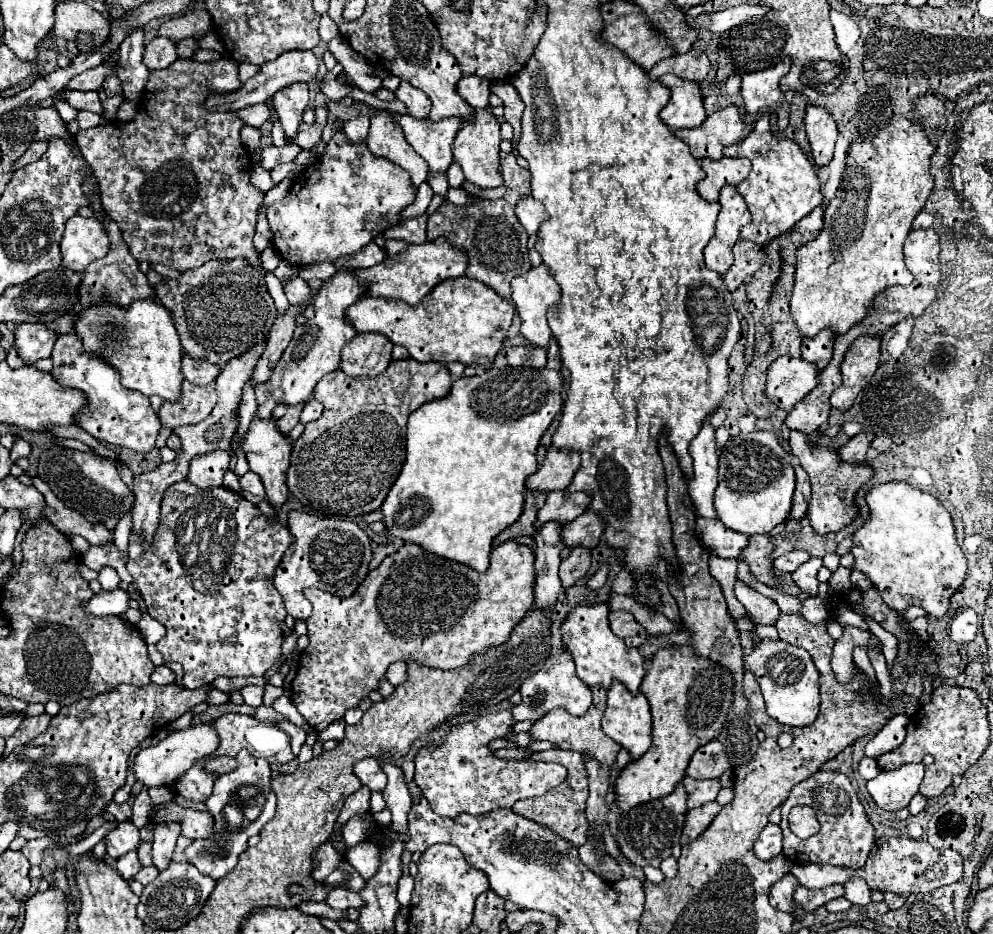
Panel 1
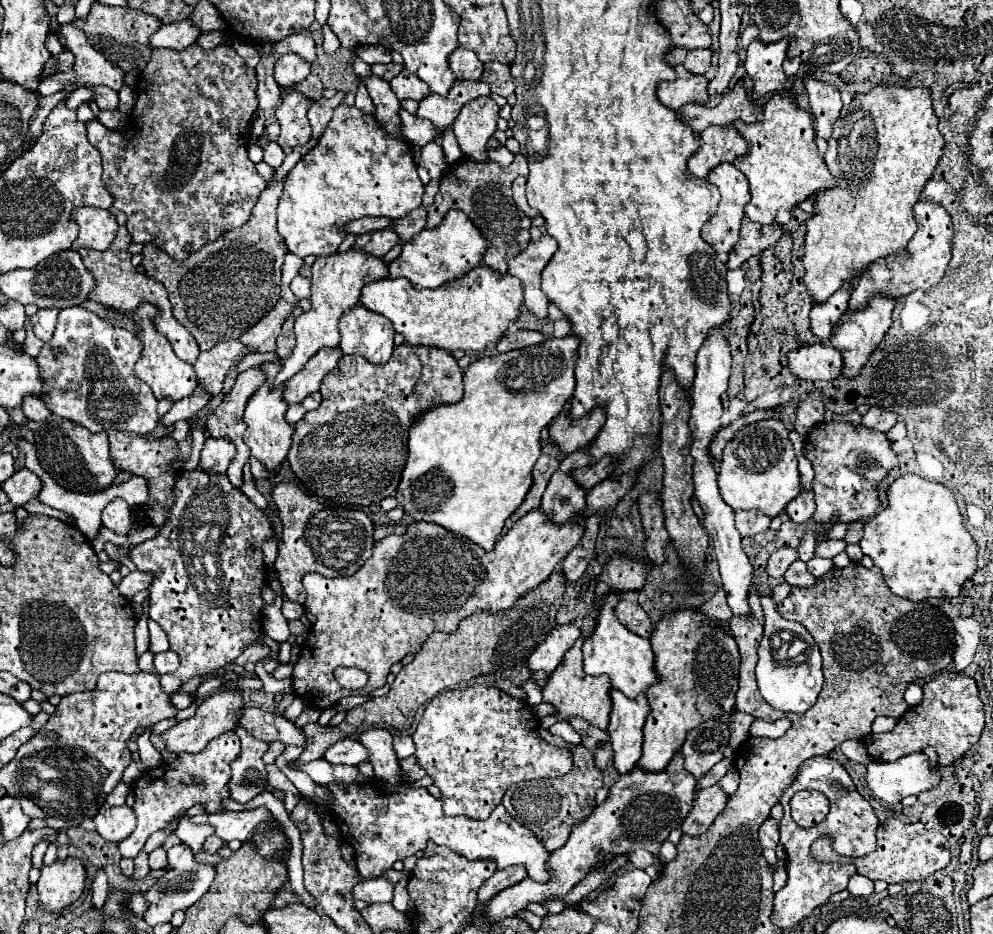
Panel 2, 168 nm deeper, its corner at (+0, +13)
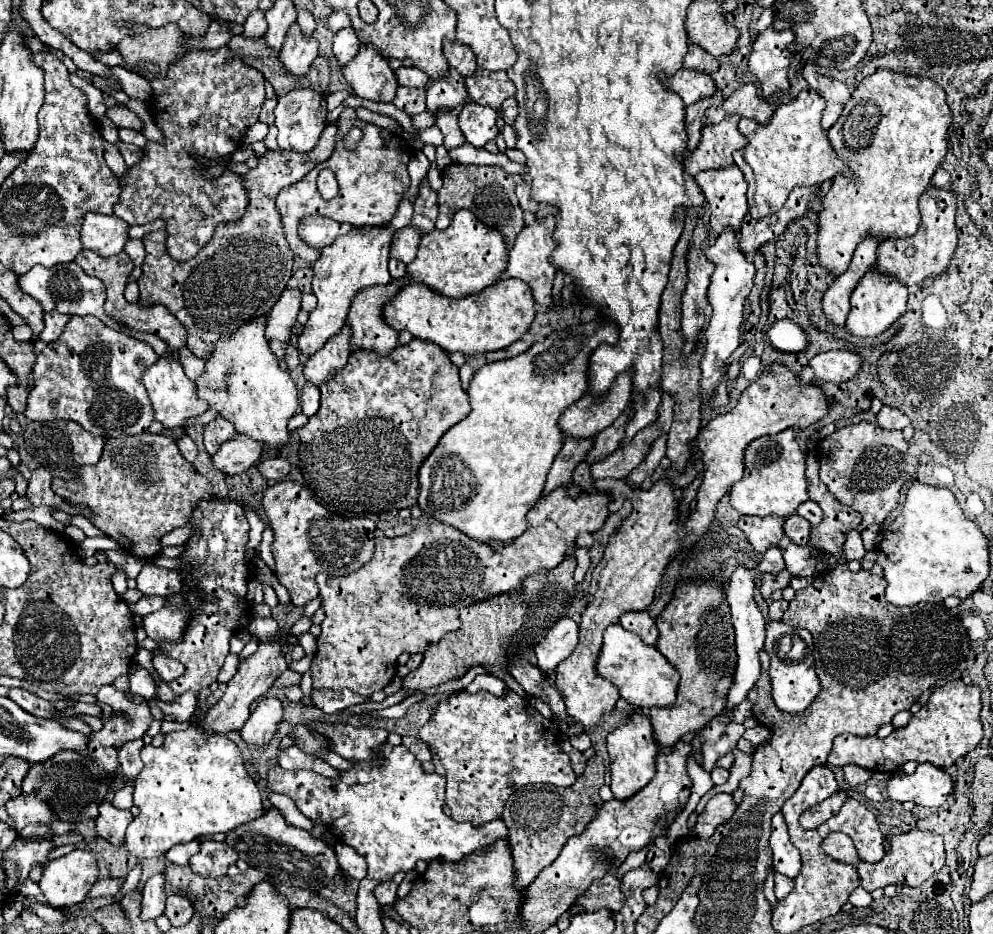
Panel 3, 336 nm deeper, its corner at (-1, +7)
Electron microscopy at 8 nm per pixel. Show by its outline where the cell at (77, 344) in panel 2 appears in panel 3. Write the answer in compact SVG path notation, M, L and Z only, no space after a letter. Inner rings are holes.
M71 317L61 337L53 343L47 343L35 361L35 387L27 397L25 417L33 421L69 419L81 423L81 427L89 433L107 439L121 435L139 435L153 423L153 407L147 397L147 389L141 383L143 371L153 365L153 361L157 361L157 353L147 343L107 327L103 321L97 321L97 317Z

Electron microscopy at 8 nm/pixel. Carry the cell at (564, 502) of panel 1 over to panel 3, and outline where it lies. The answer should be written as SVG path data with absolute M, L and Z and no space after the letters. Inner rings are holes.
M663 393L663 401L661 401L657 421L653 421L653 425L647 425L645 429L641 429L641 433L637 433L637 437L633 437L633 441L619 447L605 461L593 463L591 465L591 479L593 481L605 479L605 477L623 479L625 475L629 475L631 469L635 469L645 459L653 441L657 437L669 433L671 421L673 421L673 399Z

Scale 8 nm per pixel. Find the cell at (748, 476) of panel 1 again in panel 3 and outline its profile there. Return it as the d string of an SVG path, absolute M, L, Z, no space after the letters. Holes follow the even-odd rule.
M783 429L775 435L765 435L749 443L745 449L745 473L743 479L729 489L731 507L741 515L777 515L789 517L797 511L799 503L807 501L805 483L805 451L795 441L793 429Z

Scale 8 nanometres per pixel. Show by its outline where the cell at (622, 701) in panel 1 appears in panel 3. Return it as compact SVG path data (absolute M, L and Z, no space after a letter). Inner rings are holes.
M635 711L623 725L615 727L607 735L607 751L611 757L611 791L615 799L631 797L637 789L645 787L655 775L655 757L659 749L653 739L651 723L641 711Z

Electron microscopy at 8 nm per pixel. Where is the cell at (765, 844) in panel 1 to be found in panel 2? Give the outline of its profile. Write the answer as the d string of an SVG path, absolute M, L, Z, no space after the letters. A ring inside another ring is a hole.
M766 819L760 827L760 845L764 859L770 867L776 865L776 845L778 845L778 821Z

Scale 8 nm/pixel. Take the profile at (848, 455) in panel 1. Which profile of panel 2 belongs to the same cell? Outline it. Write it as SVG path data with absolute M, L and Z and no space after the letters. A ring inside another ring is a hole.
M870 407L870 411L862 417L862 425L876 429L876 431L888 431L894 427L898 415L880 407Z

